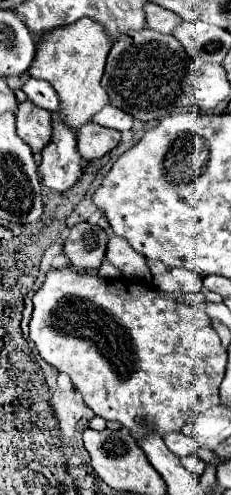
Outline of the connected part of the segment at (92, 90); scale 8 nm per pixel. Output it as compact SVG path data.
M81 18L65 28L57 28L43 38L43 44L37 48L37 56L29 70L31 76L47 80L59 96L59 116L61 122L71 130L79 132L81 126L89 124L93 116L109 104L107 92L101 88L101 76L105 68L105 58L109 54L109 38L103 32L101 24L91 18Z

